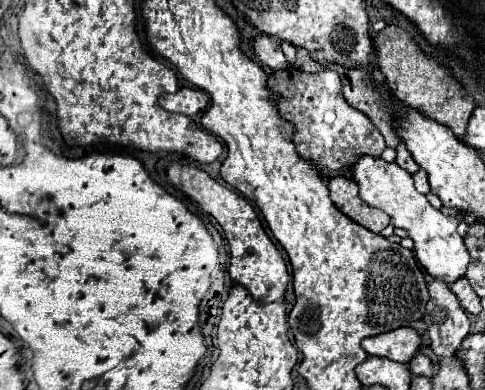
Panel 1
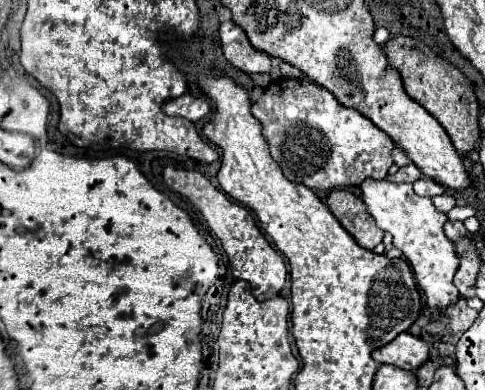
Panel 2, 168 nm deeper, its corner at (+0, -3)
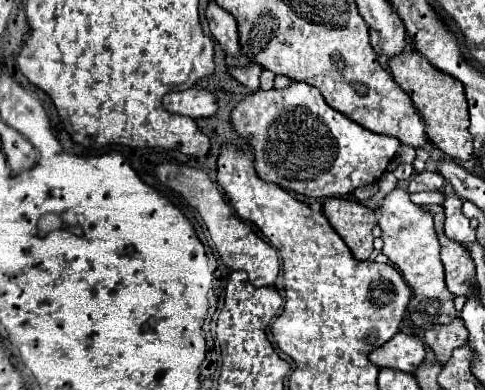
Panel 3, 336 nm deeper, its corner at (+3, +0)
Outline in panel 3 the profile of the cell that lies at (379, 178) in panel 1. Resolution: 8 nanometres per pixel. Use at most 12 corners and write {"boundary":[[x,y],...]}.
{"boundary":[[394,188],[382,254],[414,292],[412,324],[458,318],[432,216]]}

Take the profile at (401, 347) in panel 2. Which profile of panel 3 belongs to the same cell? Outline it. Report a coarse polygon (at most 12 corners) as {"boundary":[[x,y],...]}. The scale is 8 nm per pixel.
{"boundary":[[394,334],[370,354],[378,368],[414,374],[426,356],[418,336]]}

